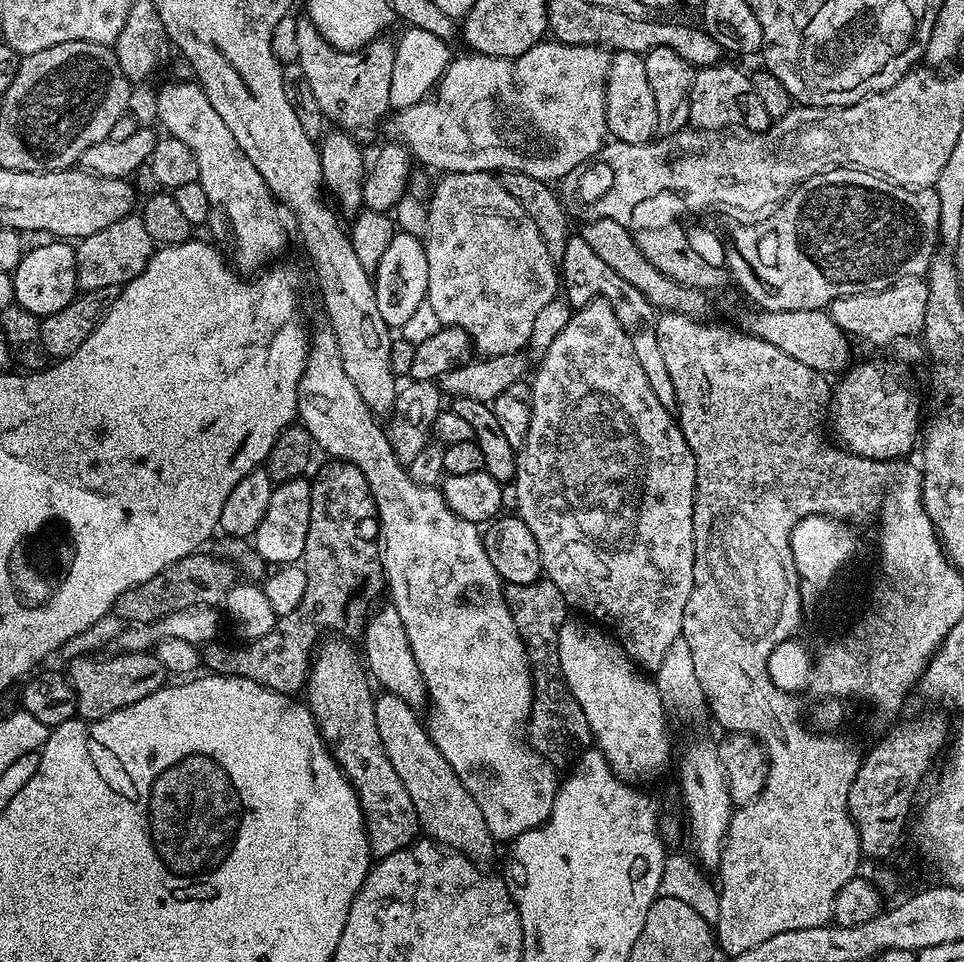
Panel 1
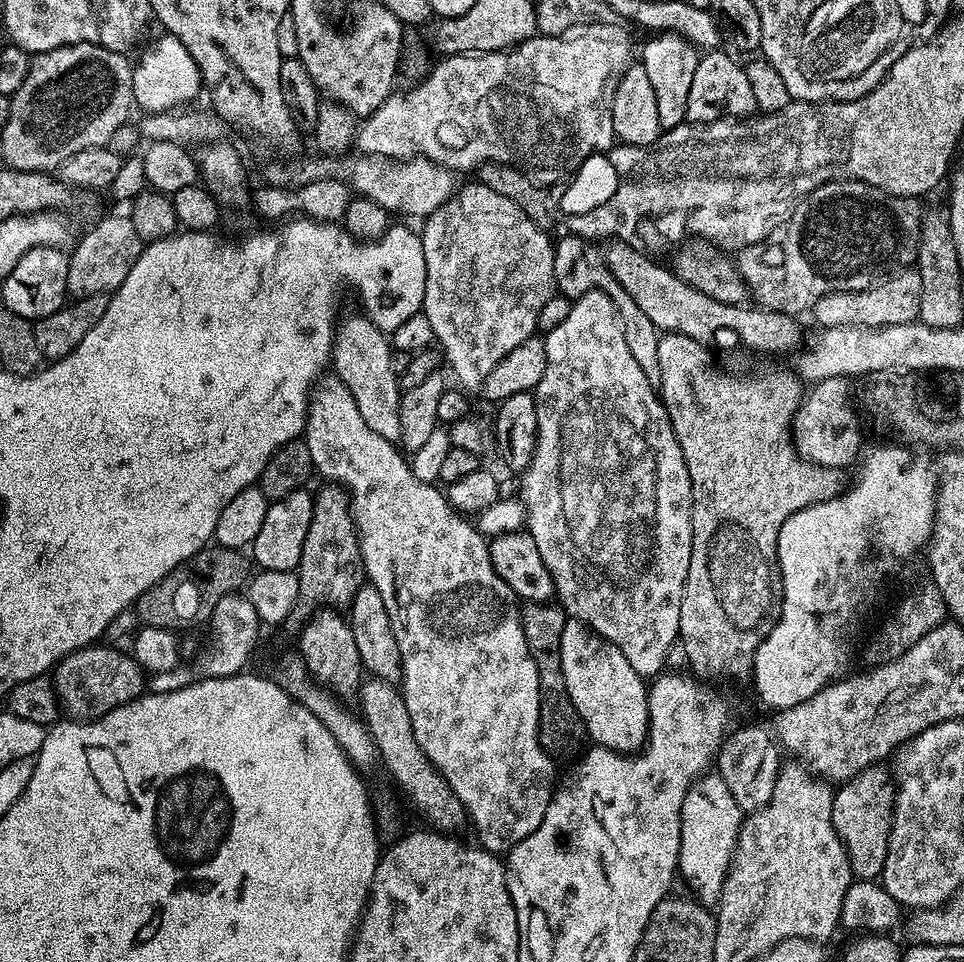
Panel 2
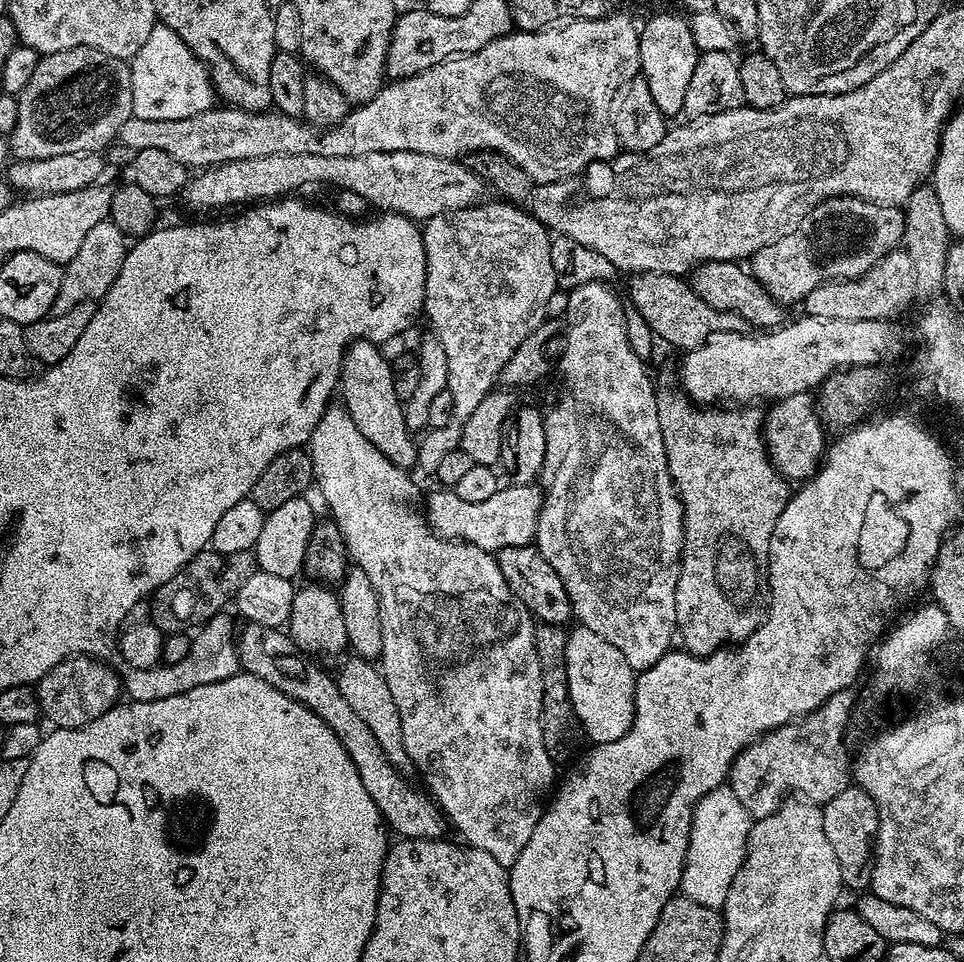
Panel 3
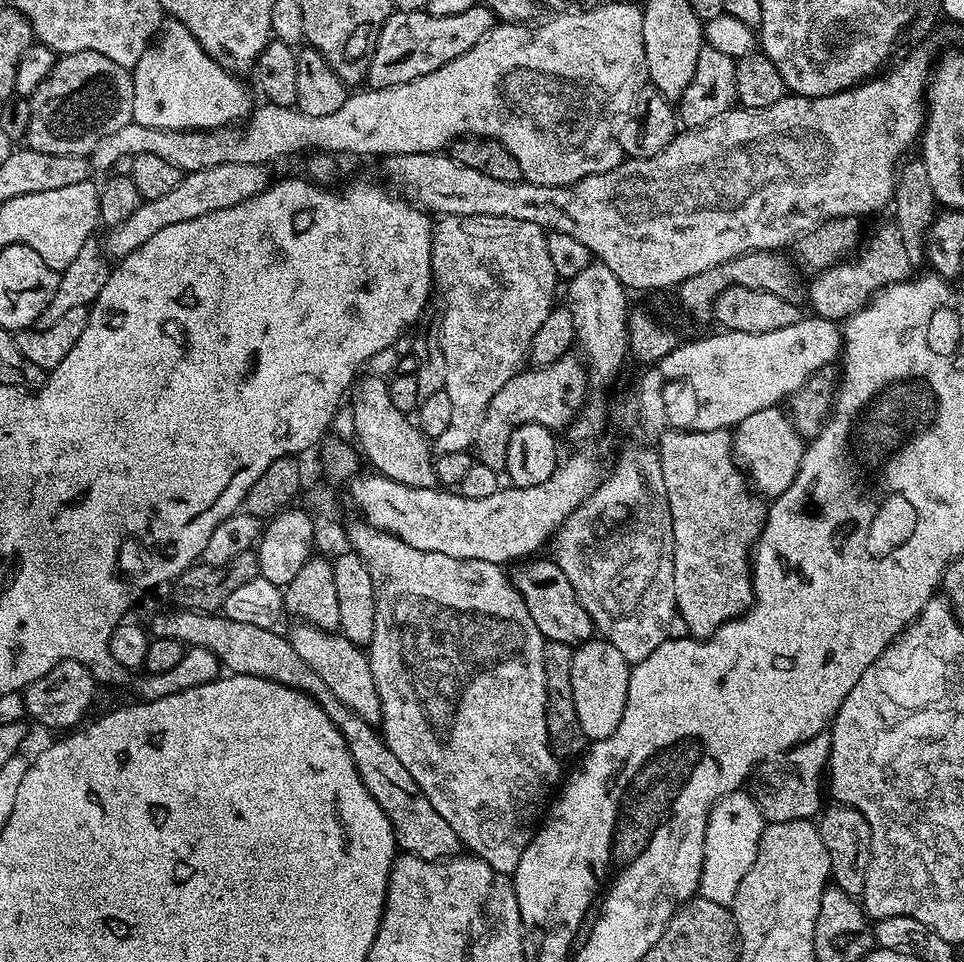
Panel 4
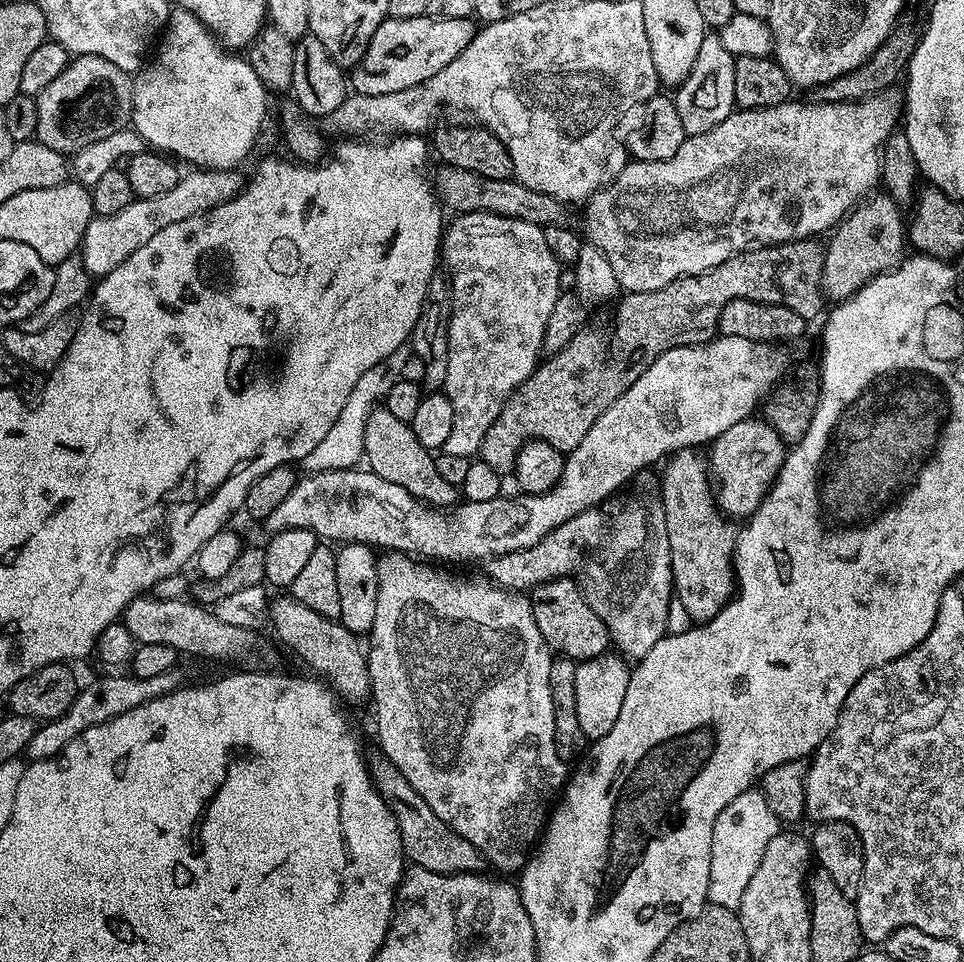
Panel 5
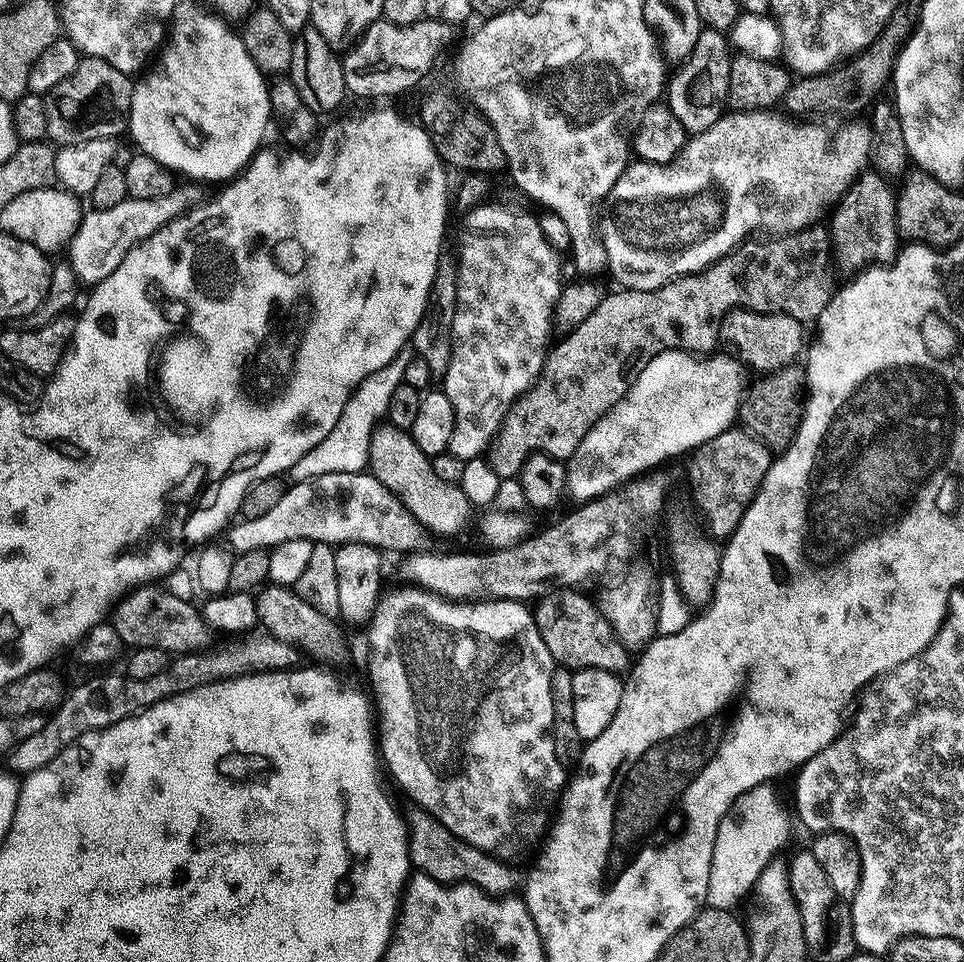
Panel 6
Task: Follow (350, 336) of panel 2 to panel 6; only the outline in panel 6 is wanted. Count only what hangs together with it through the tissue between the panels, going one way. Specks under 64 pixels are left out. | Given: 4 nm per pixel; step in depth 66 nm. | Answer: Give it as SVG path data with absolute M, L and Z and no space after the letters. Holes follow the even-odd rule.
M387 422L381 423L370 438L367 467L372 476L382 482L410 510L420 527L438 536L456 536L472 516L473 501L462 494L459 484L438 478L432 465L432 457L418 450L411 431L403 432Z

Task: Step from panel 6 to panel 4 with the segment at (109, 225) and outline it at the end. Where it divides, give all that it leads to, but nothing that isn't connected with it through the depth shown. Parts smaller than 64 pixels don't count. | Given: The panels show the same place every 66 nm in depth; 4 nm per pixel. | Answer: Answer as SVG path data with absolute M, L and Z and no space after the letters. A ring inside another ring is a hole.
M230 162L181 175L178 186L174 186L170 194L162 194L162 198L144 200L138 210L130 218L126 218L126 222L111 225L107 229L108 237L102 240L103 247L109 257L123 258L138 250L138 246L142 246L150 238L154 238L158 230L166 230L166 226L174 222L190 222L190 218L202 218L202 214L238 206L238 202L246 202L267 190L270 183L268 171L270 168L267 164Z

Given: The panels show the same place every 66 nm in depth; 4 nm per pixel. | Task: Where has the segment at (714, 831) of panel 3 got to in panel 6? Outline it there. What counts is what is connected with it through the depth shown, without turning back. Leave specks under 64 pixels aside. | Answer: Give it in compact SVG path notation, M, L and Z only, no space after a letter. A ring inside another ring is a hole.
M767 783L746 790L746 794L739 796L730 806L730 810L726 810L722 822L718 822L718 834L714 838L714 858L710 866L707 907L735 909L736 899L747 892L749 895L749 892L755 889L762 870L766 870L771 860L777 859L779 852L776 851L788 836L788 816L784 813L784 808L772 787L771 783Z

